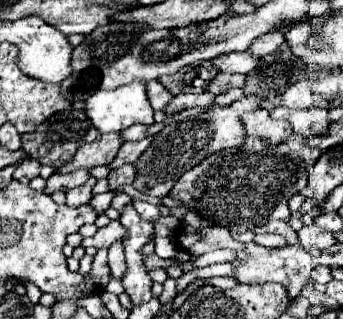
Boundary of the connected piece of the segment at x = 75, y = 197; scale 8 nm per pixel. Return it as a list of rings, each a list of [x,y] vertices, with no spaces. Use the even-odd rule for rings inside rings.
[[[89,178],[83,186],[73,188],[73,190],[67,190],[67,206],[77,208],[77,206],[87,204],[91,200],[91,190],[93,190],[95,182],[97,182],[97,178]]]

